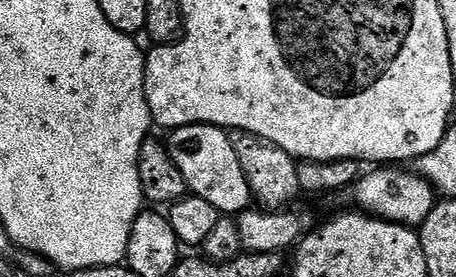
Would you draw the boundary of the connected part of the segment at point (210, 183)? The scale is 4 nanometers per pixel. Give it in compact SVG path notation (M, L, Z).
M184 125L172 130L168 137L169 158L179 167L179 171L183 171L183 179L187 179L192 196L207 199L207 203L211 203L211 207L223 215L240 215L250 208L253 193L243 175L243 167L239 167L239 158L233 150L233 138L226 130L219 129L216 125Z

